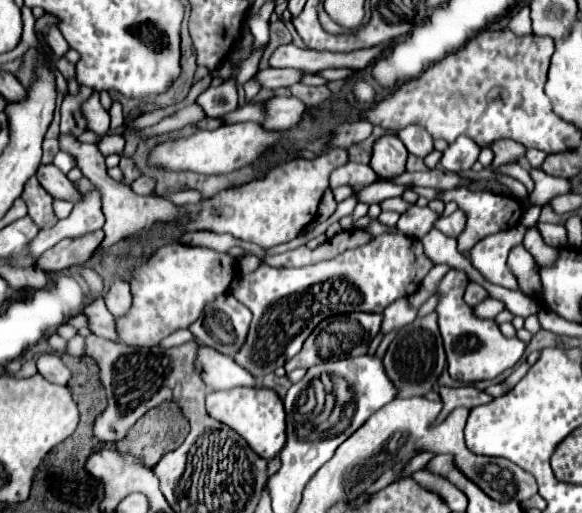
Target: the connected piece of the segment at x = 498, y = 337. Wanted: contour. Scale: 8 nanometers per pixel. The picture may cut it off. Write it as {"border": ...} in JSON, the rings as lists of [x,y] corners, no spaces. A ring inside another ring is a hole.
{"border":[[[450,268],[442,280],[436,284],[438,296],[438,326],[444,338],[446,358],[448,358],[448,372],[454,380],[460,382],[478,382],[478,380],[492,380],[500,376],[504,370],[512,368],[524,354],[526,344],[522,340],[506,338],[494,320],[480,320],[472,314],[472,308],[463,300],[463,294],[469,282],[468,277],[458,268]]]}

